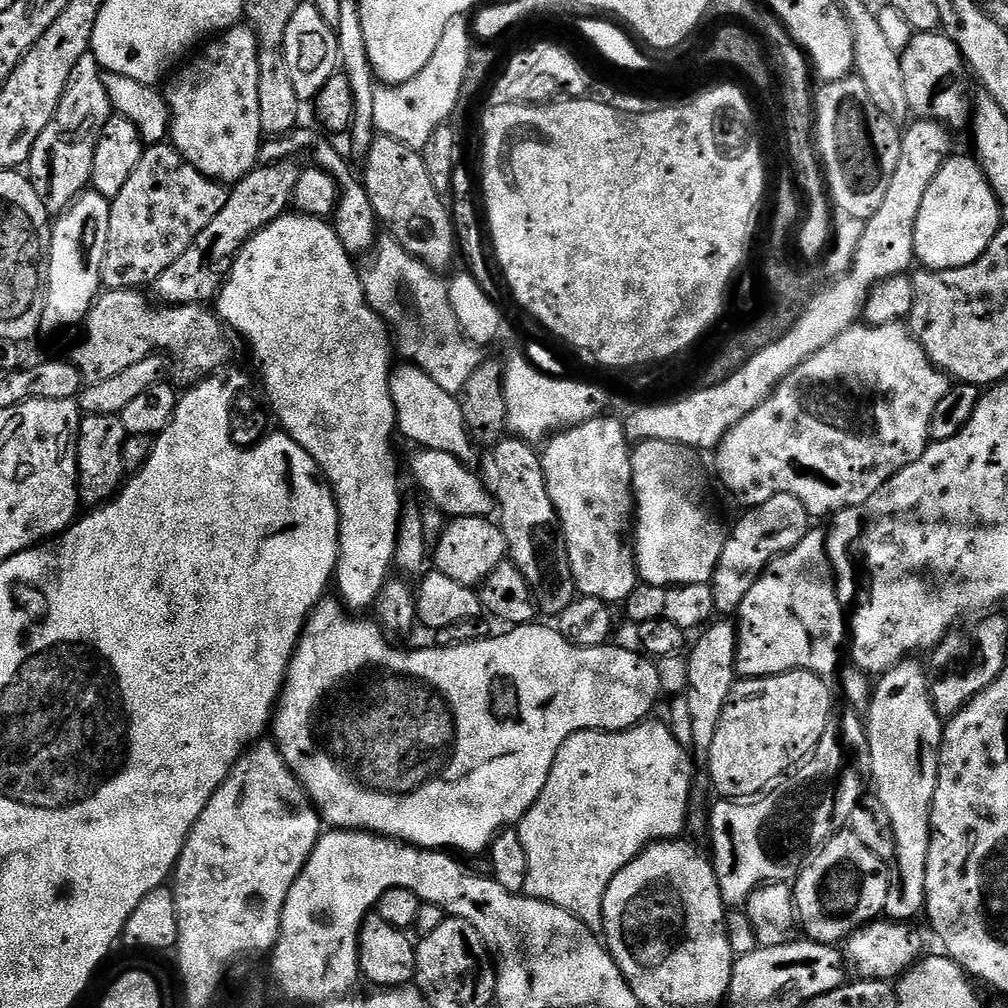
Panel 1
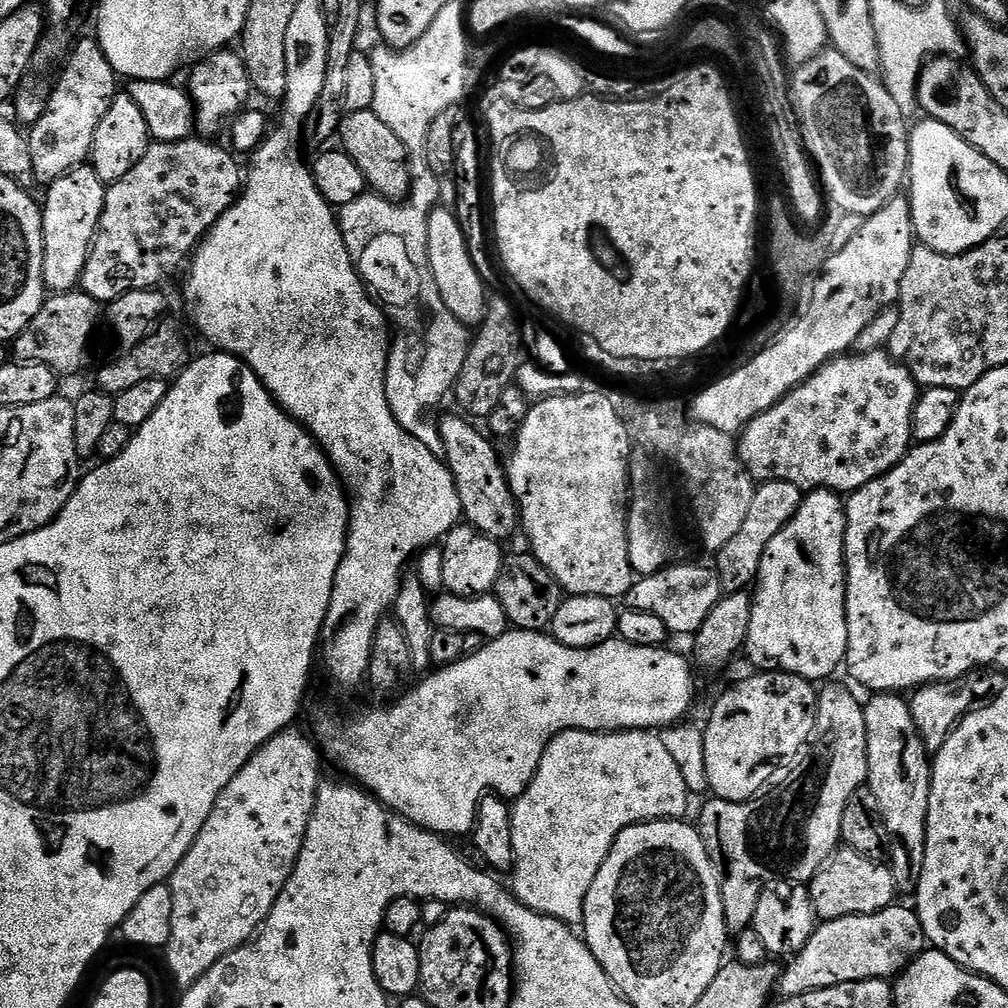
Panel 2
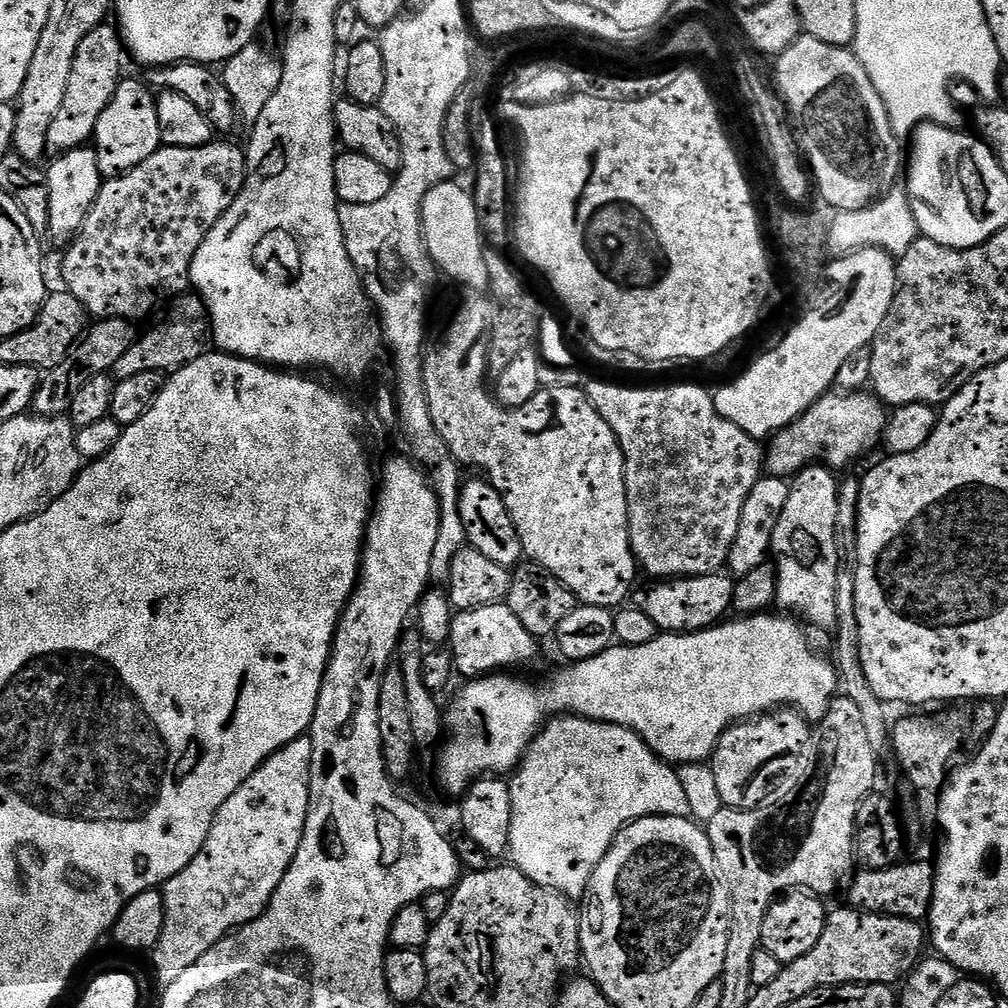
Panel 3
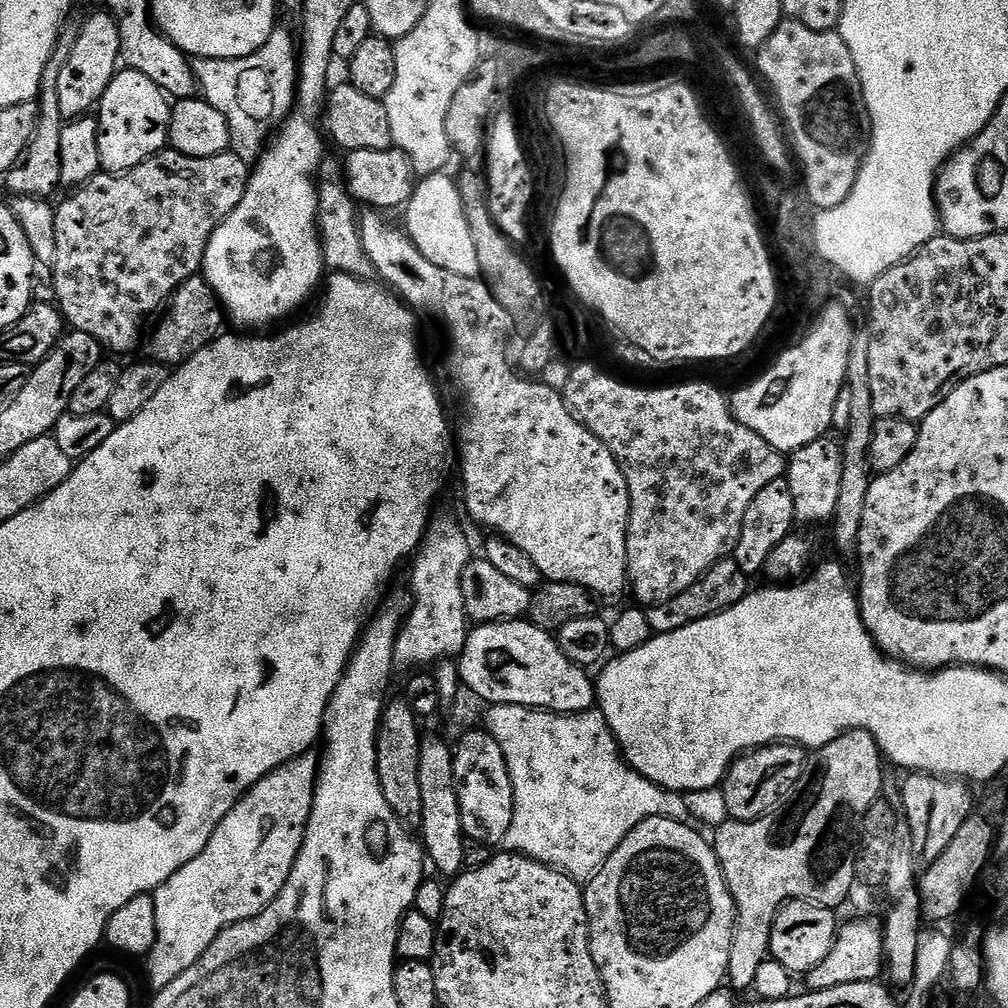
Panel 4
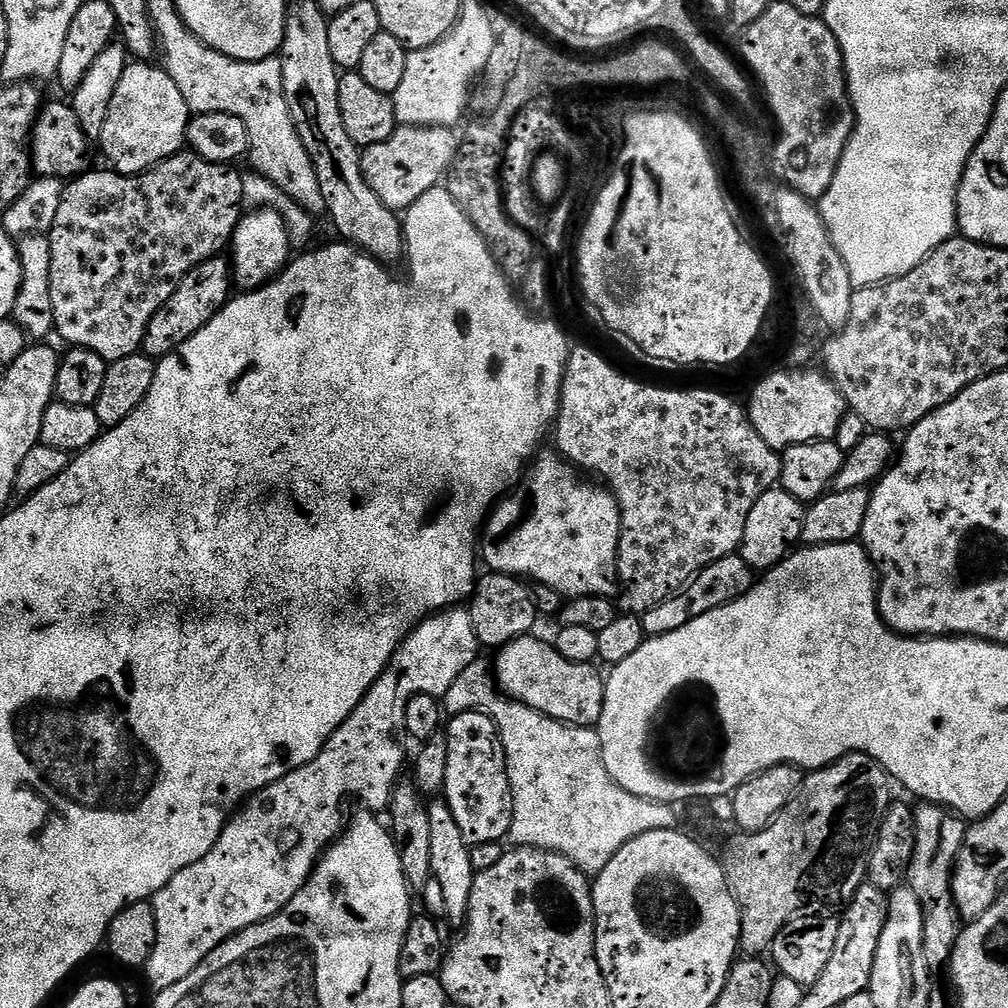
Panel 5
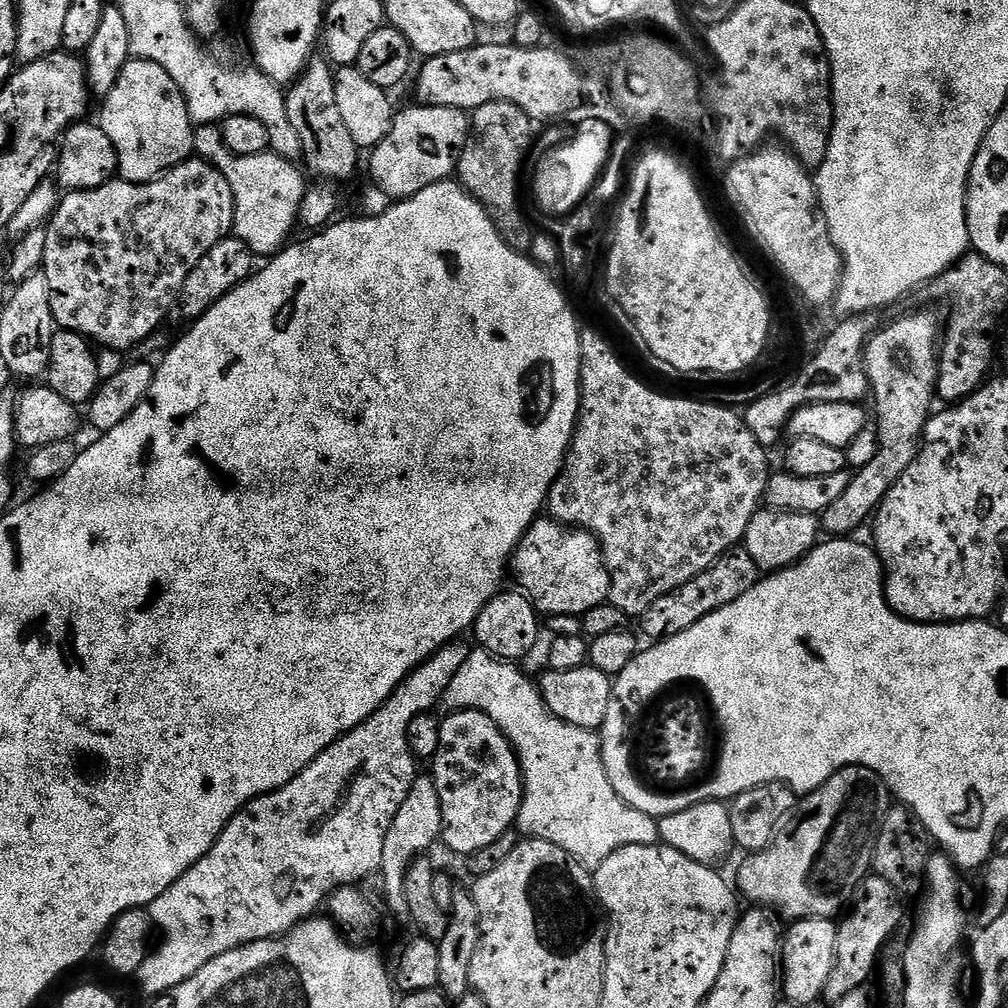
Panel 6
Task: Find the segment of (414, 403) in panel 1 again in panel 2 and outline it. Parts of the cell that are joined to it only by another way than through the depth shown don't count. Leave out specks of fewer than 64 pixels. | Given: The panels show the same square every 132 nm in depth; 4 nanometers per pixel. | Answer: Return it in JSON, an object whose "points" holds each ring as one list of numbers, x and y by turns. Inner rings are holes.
{"points":[[460,414,455,415,439,417,438,427,444,447,442,459,448,465,450,474,458,486,463,519,472,528,486,534,486,538,507,542,518,532,518,509,508,485,505,461,502,456,500,460,495,446,491,444,493,441,483,431,480,433,472,425,475,423,471,419]]}

